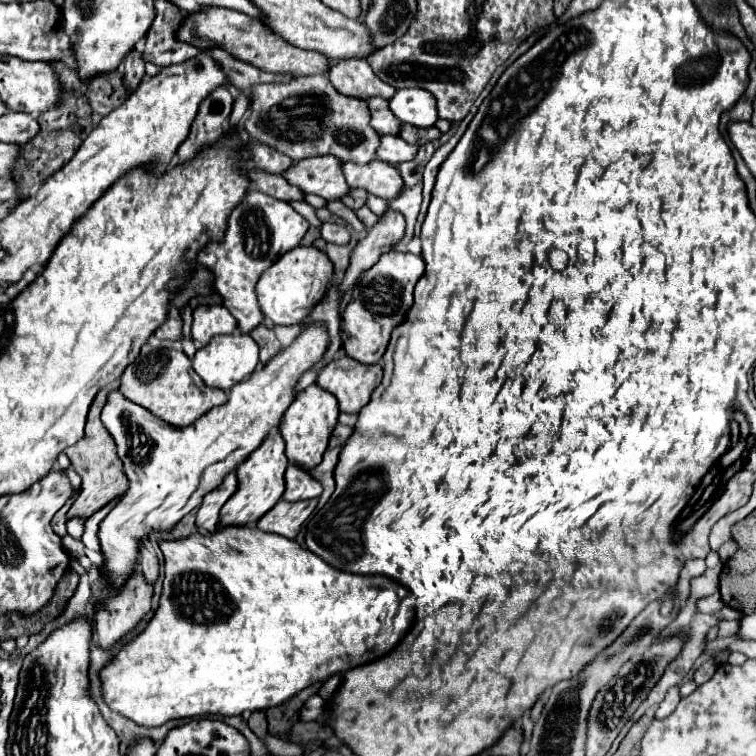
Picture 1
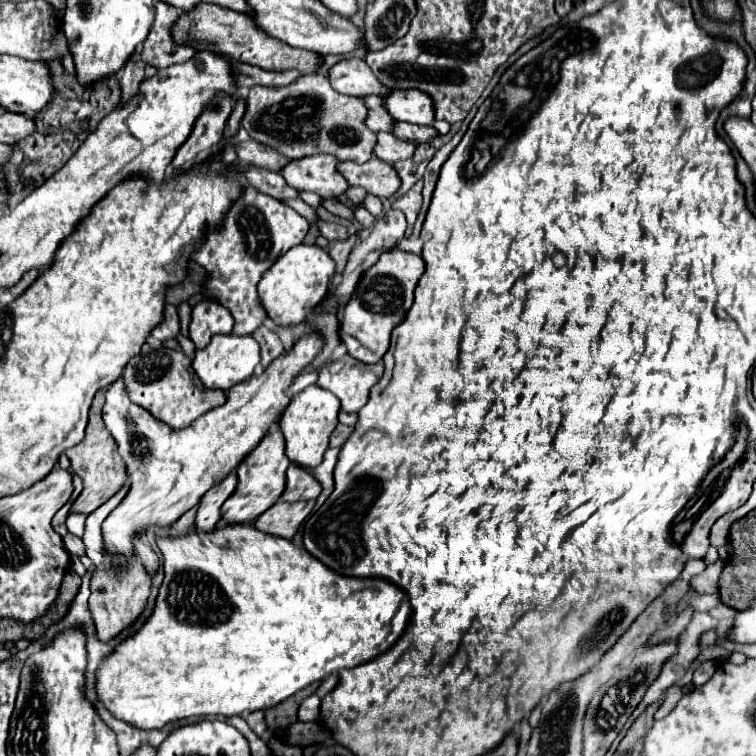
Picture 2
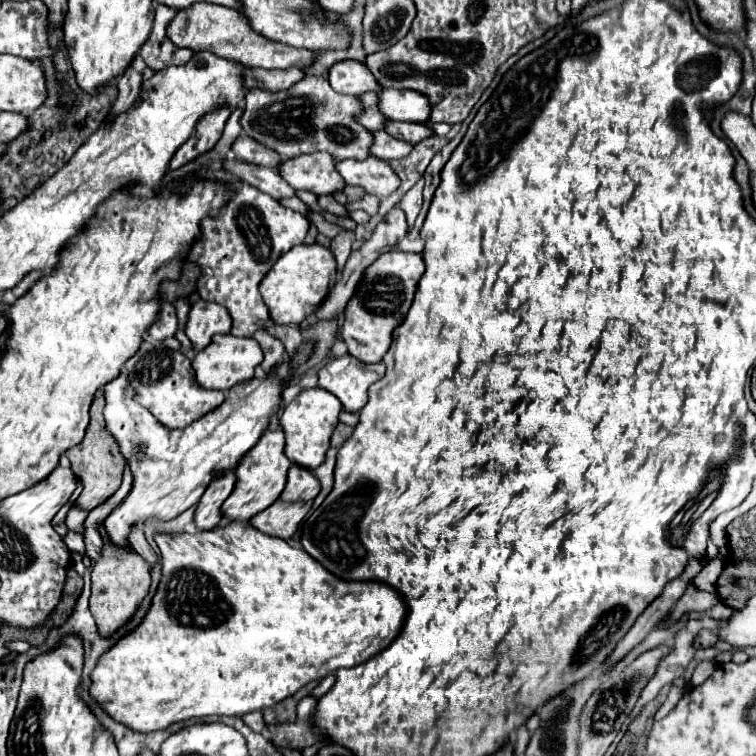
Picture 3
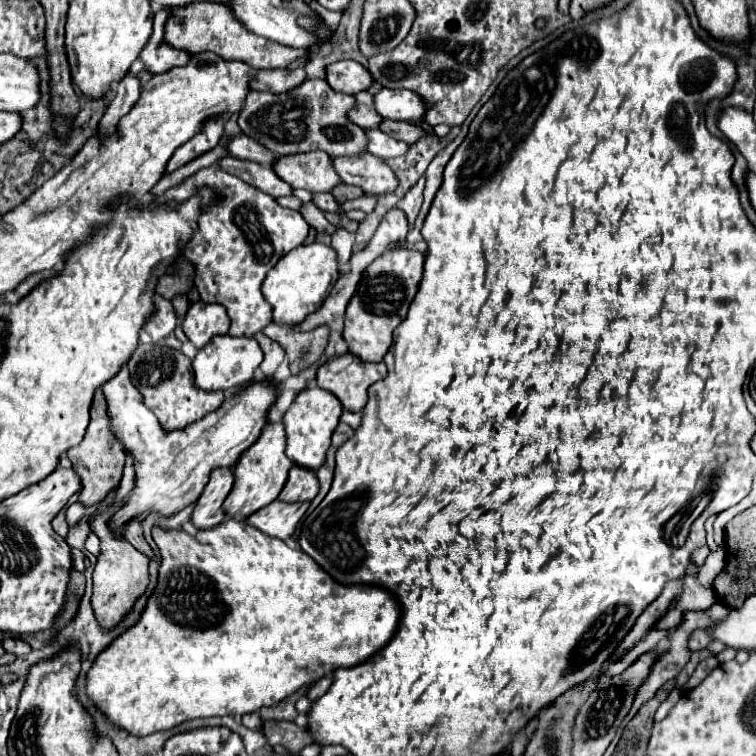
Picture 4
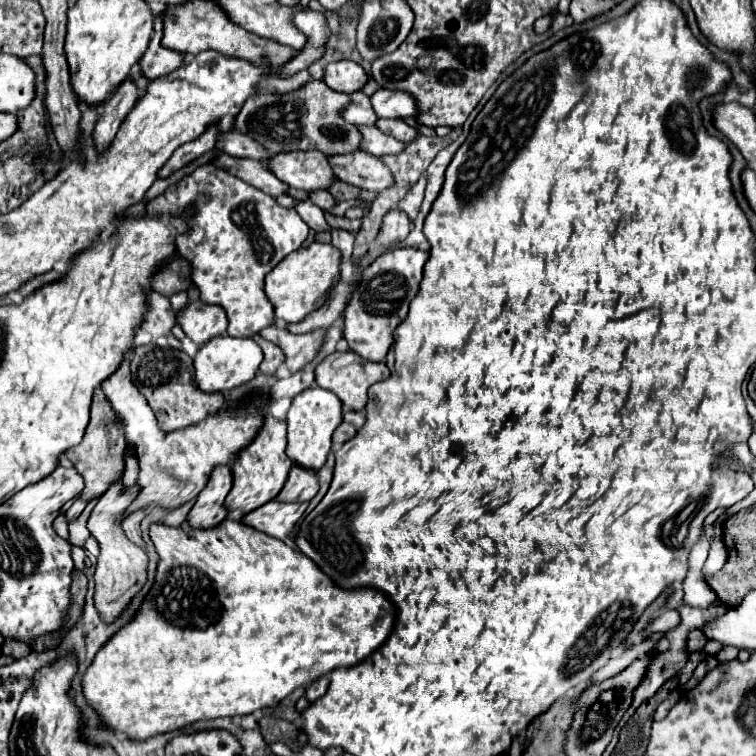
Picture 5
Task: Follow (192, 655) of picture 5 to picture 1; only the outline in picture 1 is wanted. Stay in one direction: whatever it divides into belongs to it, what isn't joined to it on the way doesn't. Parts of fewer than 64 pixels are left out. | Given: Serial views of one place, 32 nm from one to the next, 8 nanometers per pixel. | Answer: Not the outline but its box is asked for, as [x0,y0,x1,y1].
[100,528,414,728]

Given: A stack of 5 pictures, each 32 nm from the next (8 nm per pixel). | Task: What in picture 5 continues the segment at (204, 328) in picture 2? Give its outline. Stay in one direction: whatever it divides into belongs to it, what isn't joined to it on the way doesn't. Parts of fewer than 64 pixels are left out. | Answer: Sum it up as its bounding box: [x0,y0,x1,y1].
[176,302,228,346]

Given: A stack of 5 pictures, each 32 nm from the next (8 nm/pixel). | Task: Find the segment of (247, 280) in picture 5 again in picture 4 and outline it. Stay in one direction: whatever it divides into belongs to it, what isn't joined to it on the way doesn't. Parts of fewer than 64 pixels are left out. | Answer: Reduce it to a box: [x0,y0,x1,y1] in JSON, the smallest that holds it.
[154,166,308,336]

